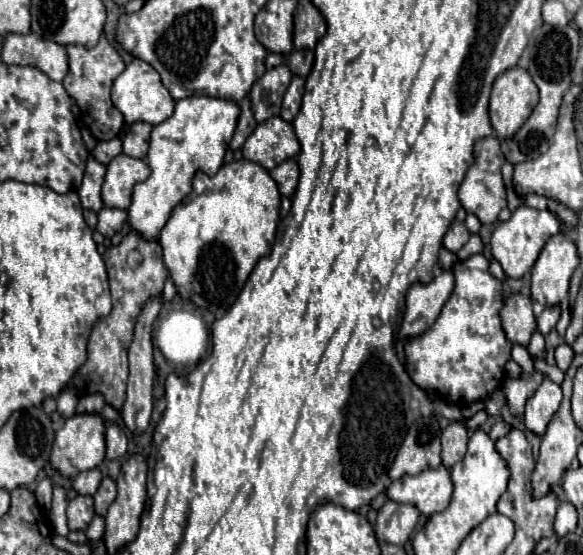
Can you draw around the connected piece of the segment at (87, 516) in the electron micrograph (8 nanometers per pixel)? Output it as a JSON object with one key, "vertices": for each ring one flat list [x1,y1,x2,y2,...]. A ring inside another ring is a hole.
{"vertices":[[77,496,67,504,67,520,69,530,85,530,93,520,93,498,91,496]]}

